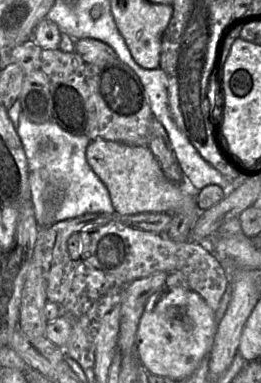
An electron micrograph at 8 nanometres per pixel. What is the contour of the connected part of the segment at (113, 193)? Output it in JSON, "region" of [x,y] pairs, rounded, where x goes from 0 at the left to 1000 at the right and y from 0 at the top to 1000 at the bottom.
{"region":[[[368,363],[333,381],[330,418],[406,486],[429,535],[456,559],[628,554],[755,569],[766,559],[751,501],[728,493],[709,467],[697,478],[655,475],[567,384]]]}

